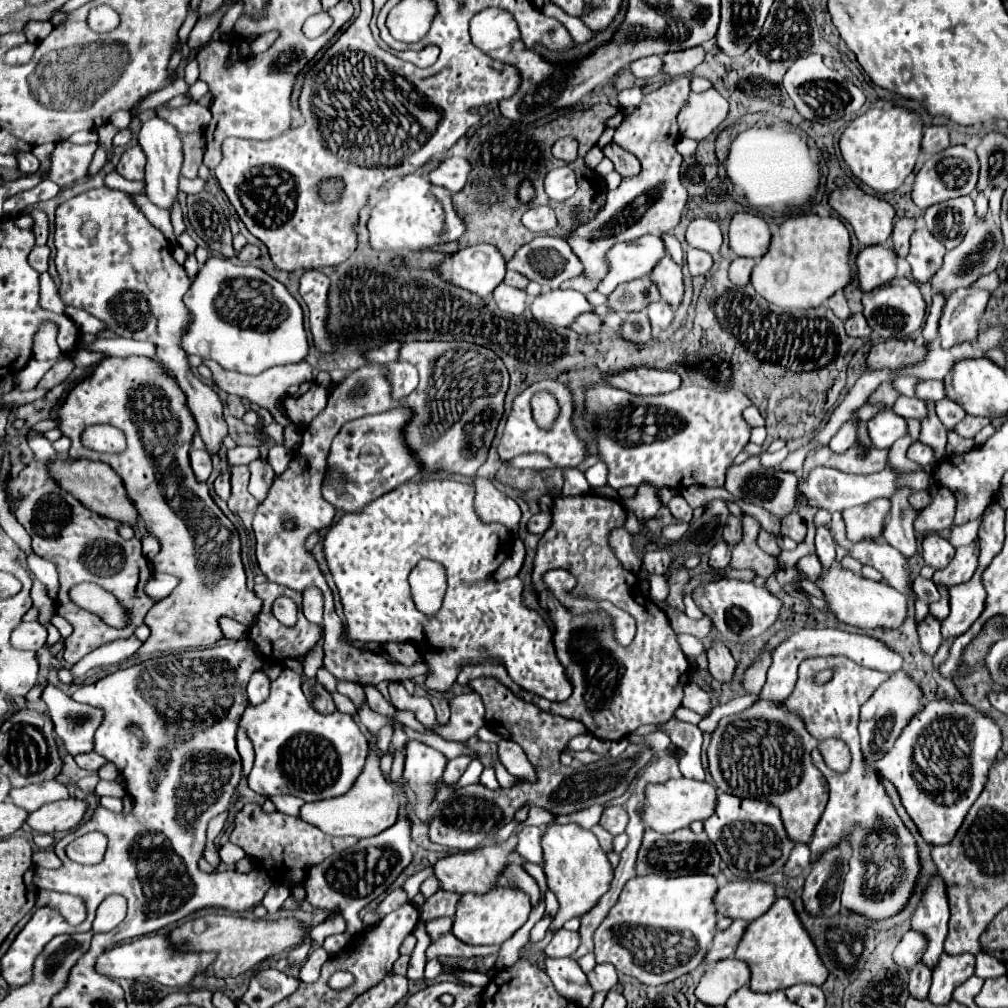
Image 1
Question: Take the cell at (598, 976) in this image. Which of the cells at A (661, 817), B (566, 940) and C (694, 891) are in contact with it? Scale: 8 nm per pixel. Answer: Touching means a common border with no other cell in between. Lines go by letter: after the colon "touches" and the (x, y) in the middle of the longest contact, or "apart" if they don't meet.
A: apart
B: apart
C: touches (609, 963)

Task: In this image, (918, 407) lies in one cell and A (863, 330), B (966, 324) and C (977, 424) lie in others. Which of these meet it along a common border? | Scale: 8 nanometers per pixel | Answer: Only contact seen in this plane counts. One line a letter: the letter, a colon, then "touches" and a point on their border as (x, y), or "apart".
A: apart
B: apart
C: apart

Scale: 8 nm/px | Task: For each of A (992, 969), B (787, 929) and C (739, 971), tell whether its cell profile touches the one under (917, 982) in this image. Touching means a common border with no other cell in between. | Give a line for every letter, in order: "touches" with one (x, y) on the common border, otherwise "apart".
A: apart
B: apart
C: apart

